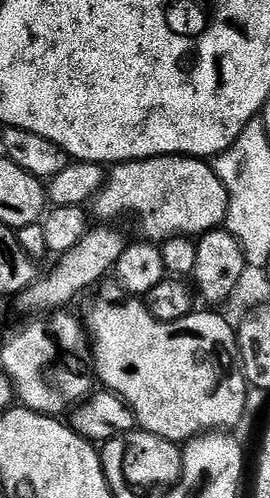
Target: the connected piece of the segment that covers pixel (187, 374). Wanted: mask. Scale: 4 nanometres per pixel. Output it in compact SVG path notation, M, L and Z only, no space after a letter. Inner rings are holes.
M119 286L112 288L101 287L100 293L96 296L96 301L88 308L88 320L86 319L86 331L88 339L94 345L92 353L92 363L94 365L94 375L101 385L107 391L114 393L116 396L121 396L124 401L130 406L130 410L136 416L137 425L143 431L150 434L158 434L167 440L175 440L177 442L187 442L196 437L203 436L205 433L219 433L221 430L236 430L239 429L240 421L245 419L248 411L248 389L250 387L247 380L244 379L244 373L240 366L238 353L236 350L236 328L233 325L228 325L222 317L219 316L219 311L204 310L208 312L199 312L193 310L184 316L181 320L175 320L172 324L167 324L161 320L155 320L148 313L148 305L143 299L133 298L125 295L123 289Z

